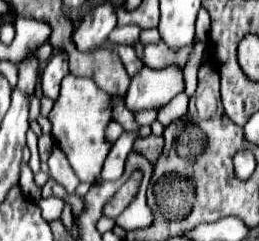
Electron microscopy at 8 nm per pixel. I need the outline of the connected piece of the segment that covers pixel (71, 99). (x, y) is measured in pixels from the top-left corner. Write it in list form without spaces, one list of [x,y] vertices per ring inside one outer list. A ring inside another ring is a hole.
[[[68,74],[62,80],[60,96],[54,102],[52,112],[48,114],[52,122],[52,134],[56,140],[60,140],[60,146],[64,146],[66,158],[72,164],[80,182],[94,184],[100,180],[104,158],[110,152],[110,142],[106,142],[104,138],[104,130],[108,122],[112,120],[110,100],[112,98],[104,94],[104,90],[100,90],[96,82],[92,82],[92,78],[80,78],[80,76]]]

